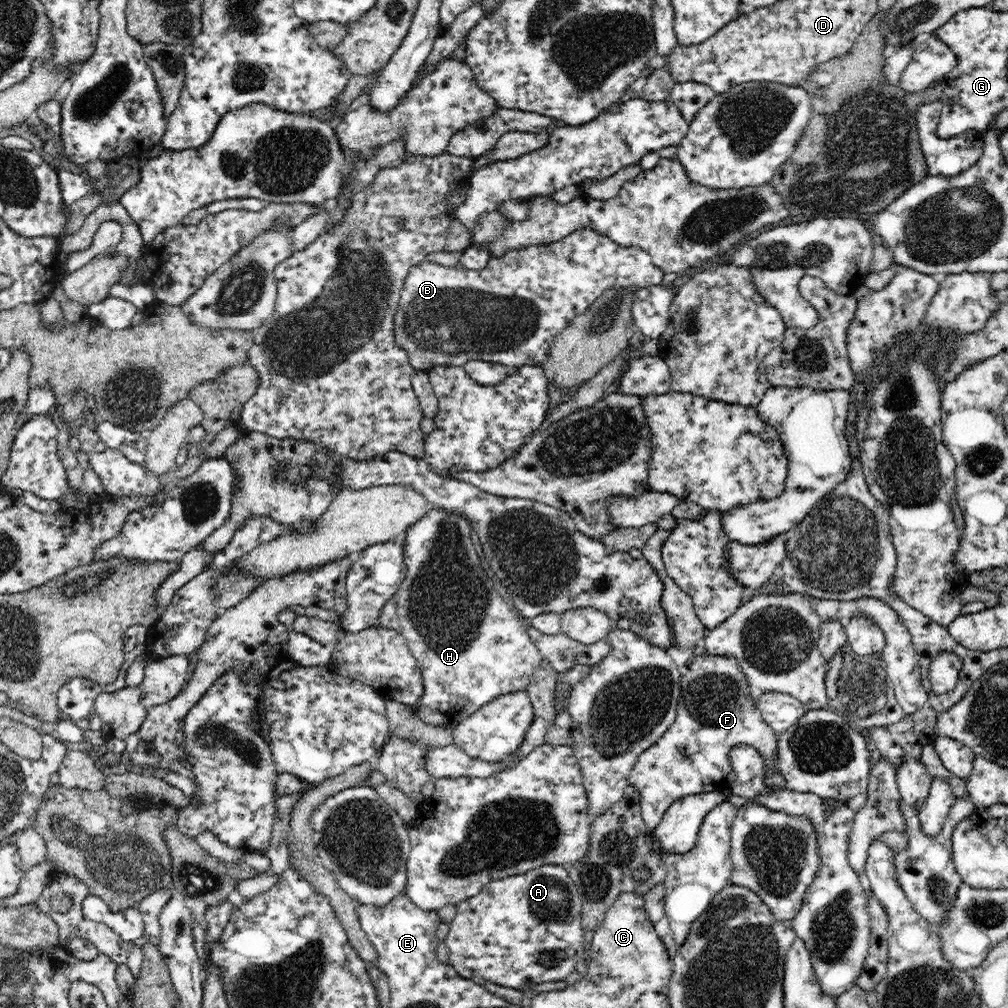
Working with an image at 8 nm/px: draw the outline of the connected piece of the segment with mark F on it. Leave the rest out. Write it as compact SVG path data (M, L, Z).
M696 654L688 663L688 671L681 675L681 700L677 708L676 718L670 728L648 750L645 750L632 768L629 785L636 788L639 794L641 818L646 828L655 830L660 824L664 813L670 806L684 796L716 792L724 793L735 784L737 773L730 763L730 751L736 745L750 745L756 748L763 758L764 778L766 787L783 788L785 779L783 774L777 773L776 748L778 735L762 718L761 712L748 695L749 687L745 674L740 670L734 657L724 657L708 654Z

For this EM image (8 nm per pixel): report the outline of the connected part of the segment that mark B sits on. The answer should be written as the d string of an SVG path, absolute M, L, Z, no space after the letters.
M590 228L572 232L572 234L564 236L559 242L544 244L544 246L528 246L520 251L509 251L500 258L491 256L484 270L467 269L461 264L446 268L438 263L424 260L413 266L404 279L399 306L396 310L396 316L394 316L393 336L395 336L396 345L408 354L409 366L413 370L424 371L426 374L435 367L463 367L470 360L482 360L513 368L525 364L542 366L548 358L548 352L555 336L564 328L568 328L576 316L585 314L588 308L591 308L592 304L595 304L595 301L602 297L606 291L616 289L620 290L620 293L636 293L642 288L653 285L660 286L663 276L664 273L661 268L652 262L652 257L648 252L636 247L620 247L619 244L613 243L607 236L601 236Z

